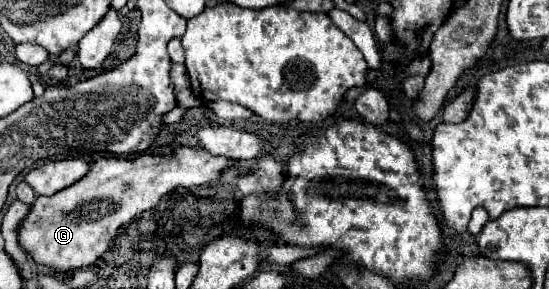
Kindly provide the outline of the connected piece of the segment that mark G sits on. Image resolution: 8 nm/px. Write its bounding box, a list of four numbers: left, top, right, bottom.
[17,146,233,272]

